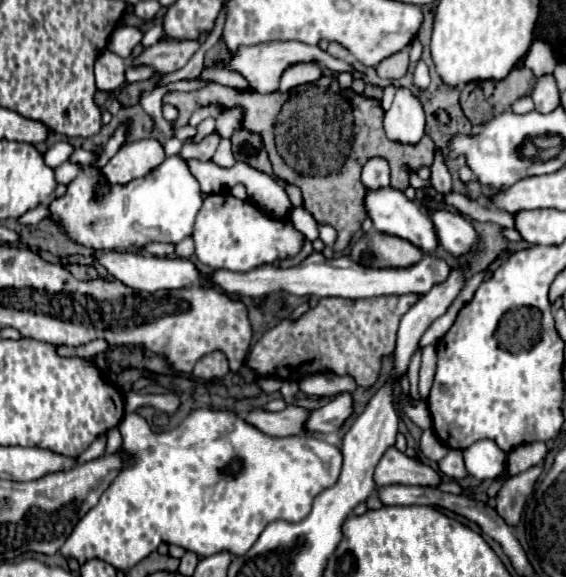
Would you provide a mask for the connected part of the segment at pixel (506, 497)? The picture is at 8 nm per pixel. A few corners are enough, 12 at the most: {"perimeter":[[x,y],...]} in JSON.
{"perimeter":[[543,464],[511,476],[497,494],[497,512],[517,524]]}

